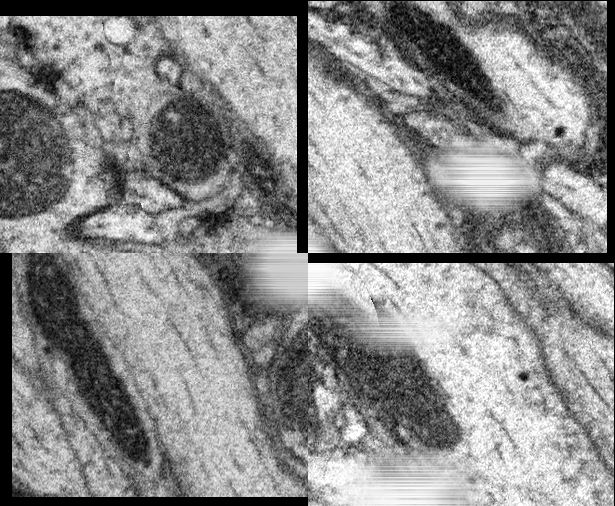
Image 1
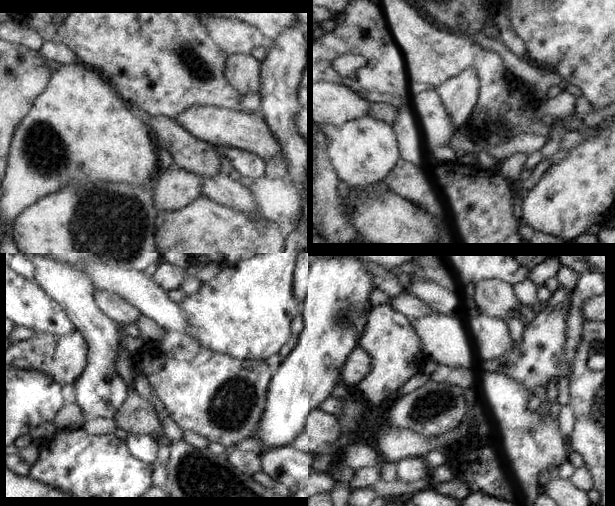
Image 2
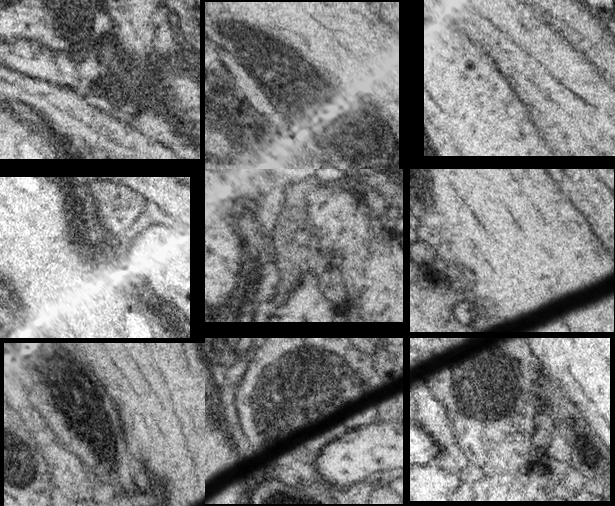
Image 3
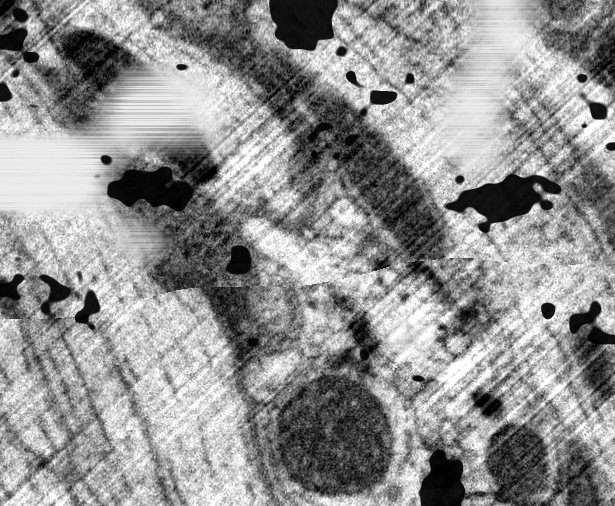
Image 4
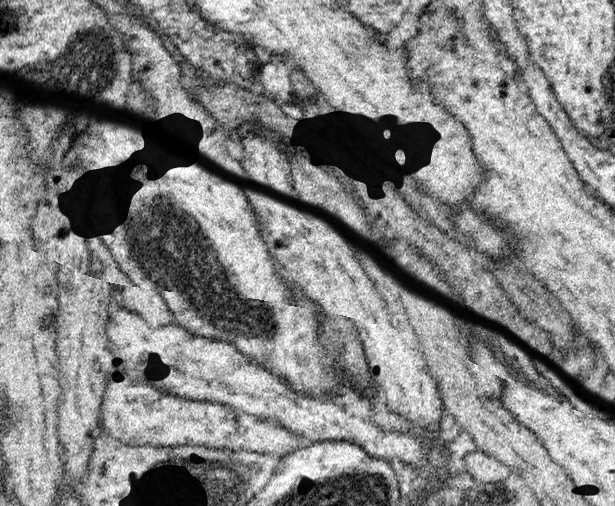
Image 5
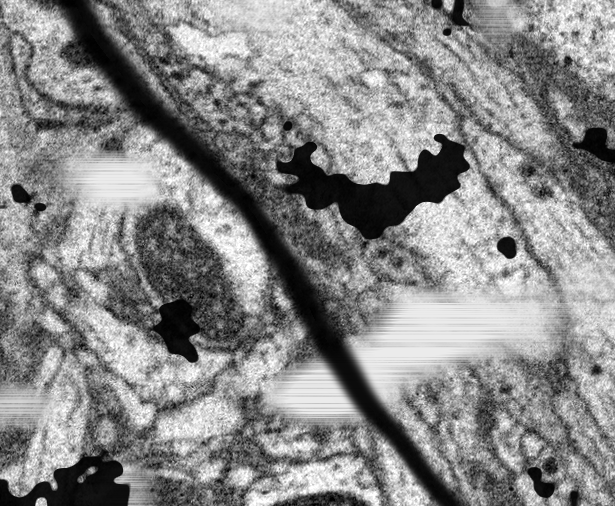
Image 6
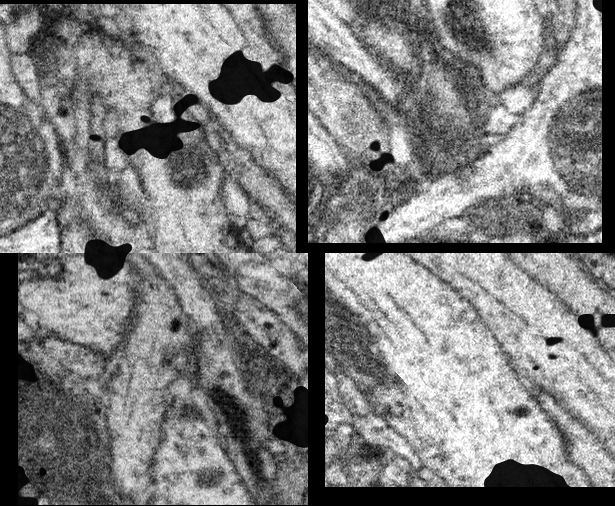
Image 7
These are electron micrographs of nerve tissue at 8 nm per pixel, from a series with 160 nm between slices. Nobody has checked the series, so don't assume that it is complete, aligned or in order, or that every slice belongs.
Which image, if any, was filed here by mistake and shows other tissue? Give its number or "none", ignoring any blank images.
2

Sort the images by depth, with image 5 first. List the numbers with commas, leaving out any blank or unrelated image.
5, 6, 7, 3, 1, 4

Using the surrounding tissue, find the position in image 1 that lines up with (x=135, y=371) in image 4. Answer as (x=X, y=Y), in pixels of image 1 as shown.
(x=141, y=330)

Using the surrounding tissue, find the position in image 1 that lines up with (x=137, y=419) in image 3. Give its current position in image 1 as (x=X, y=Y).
(x=147, y=379)

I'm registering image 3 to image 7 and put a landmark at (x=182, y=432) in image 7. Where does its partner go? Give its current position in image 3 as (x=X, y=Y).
(x=138, y=192)

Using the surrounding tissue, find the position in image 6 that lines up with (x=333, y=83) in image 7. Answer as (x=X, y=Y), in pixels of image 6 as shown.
(x=44, y=326)

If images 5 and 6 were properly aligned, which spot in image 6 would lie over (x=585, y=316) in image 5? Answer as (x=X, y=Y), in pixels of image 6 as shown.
(x=572, y=370)

